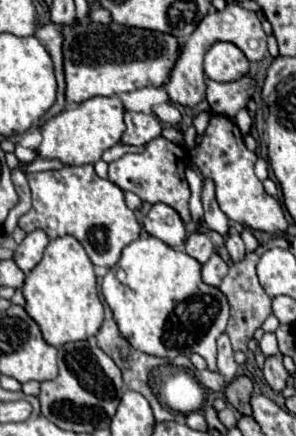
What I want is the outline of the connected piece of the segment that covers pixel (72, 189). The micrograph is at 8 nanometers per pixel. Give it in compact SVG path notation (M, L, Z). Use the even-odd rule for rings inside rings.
M93 165L27 173L27 179L33 193L33 207L19 219L19 227L27 233L41 229L49 239L73 235L87 251L91 263L101 267L115 265L121 249L141 235L141 225L125 205L123 191L109 179L99 179Z

